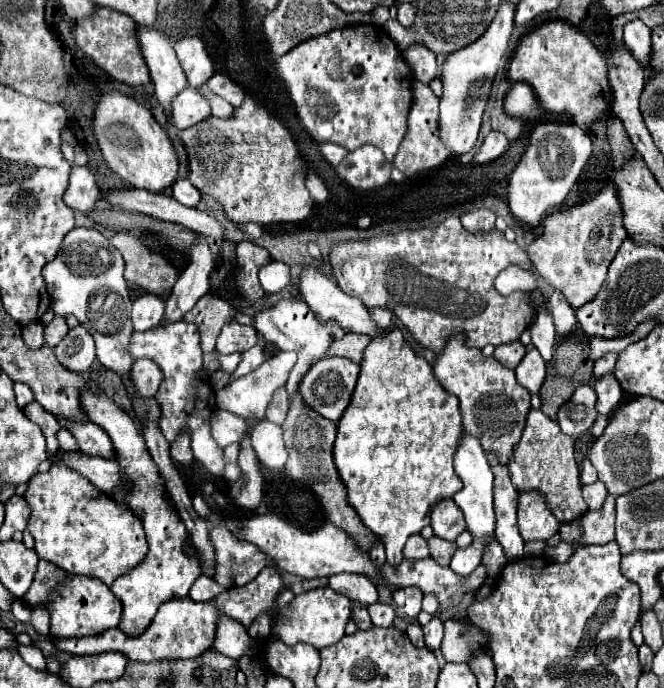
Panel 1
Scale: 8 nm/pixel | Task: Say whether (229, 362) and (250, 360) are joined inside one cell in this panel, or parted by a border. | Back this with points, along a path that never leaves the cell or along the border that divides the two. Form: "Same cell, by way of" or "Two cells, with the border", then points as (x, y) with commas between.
Two cells, with the border (233, 373), (240, 364), (242, 353)

